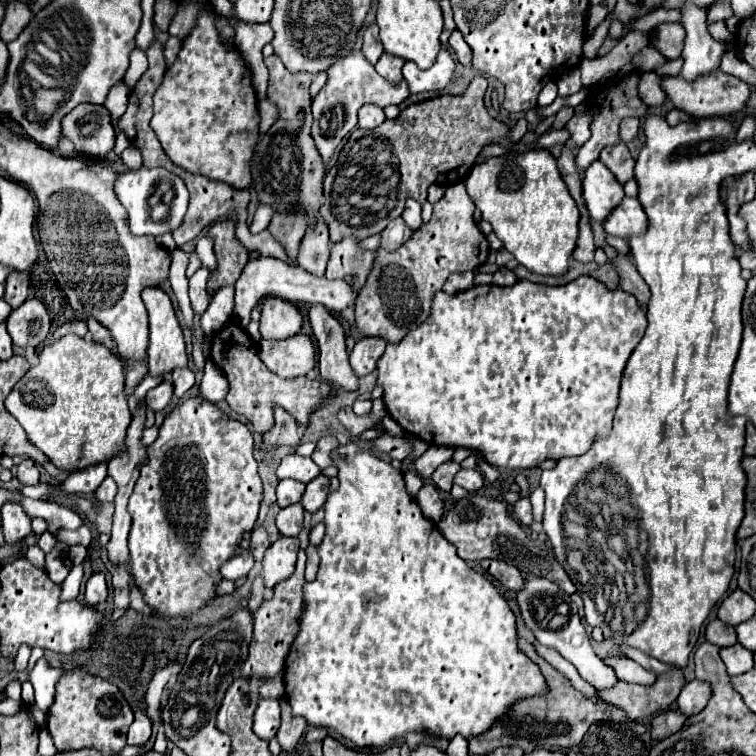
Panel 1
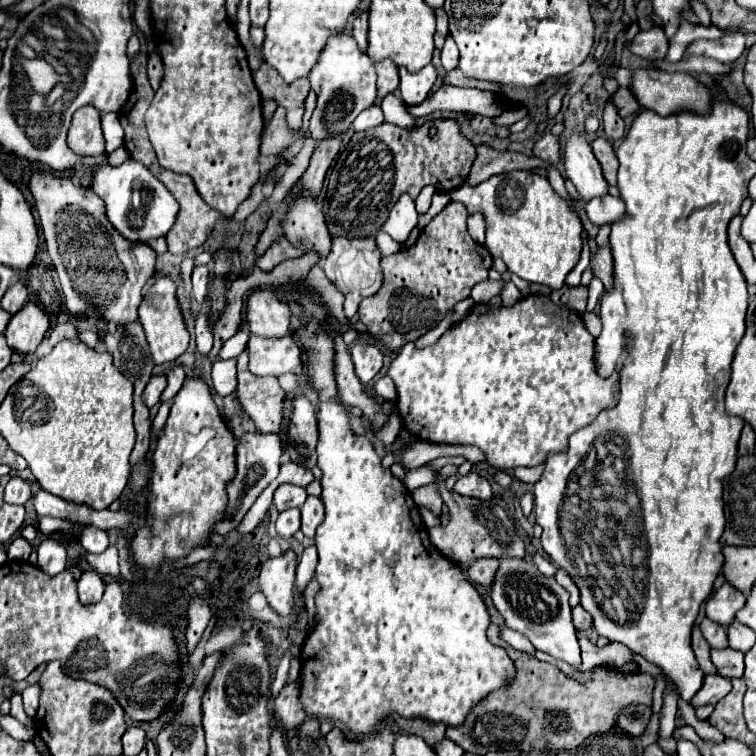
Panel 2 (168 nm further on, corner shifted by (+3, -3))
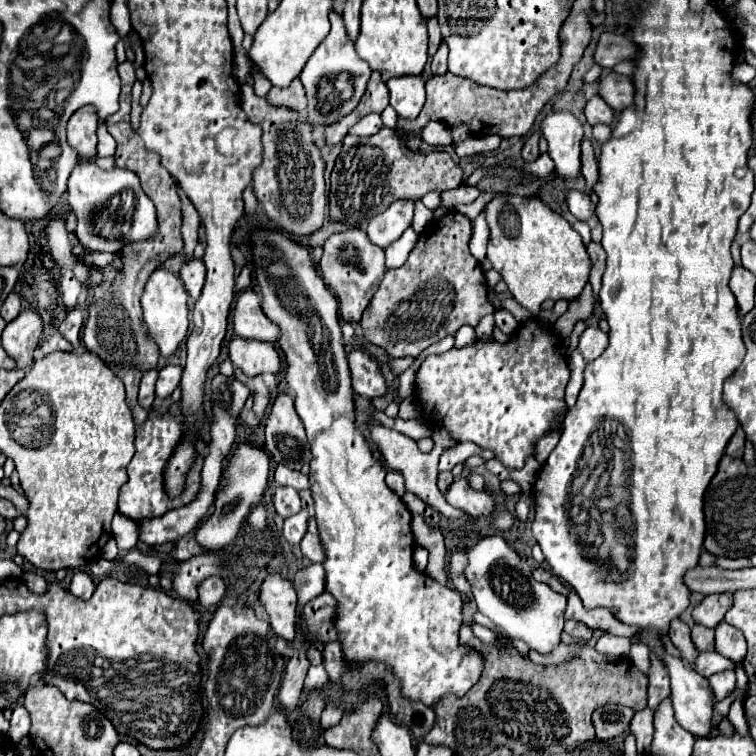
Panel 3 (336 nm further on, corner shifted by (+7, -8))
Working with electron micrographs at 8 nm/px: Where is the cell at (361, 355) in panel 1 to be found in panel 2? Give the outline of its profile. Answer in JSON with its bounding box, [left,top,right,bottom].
[351,343,383,385]

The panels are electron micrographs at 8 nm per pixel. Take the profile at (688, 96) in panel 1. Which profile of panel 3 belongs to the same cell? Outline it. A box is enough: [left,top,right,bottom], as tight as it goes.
[599,72,635,112]

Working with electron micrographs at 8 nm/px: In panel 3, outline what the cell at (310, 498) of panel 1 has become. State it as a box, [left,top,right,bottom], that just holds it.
[301,516,325,562]

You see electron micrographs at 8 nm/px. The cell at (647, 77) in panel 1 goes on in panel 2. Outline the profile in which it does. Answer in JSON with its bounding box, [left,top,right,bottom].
[609,87,641,117]

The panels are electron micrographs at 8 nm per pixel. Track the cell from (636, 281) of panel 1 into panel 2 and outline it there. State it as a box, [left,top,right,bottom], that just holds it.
[591,247,613,291]

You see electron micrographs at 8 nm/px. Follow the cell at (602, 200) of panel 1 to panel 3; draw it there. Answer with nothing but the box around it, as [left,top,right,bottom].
[541,112,583,180]

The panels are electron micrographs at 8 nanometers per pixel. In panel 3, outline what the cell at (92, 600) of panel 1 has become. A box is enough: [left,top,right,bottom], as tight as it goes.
[69,572,95,600]

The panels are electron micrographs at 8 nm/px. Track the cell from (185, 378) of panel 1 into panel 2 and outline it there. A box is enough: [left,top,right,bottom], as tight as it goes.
[161,365,187,401]

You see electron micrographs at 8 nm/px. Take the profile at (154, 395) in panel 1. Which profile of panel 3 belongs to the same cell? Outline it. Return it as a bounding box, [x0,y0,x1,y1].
[139,370,159,410]

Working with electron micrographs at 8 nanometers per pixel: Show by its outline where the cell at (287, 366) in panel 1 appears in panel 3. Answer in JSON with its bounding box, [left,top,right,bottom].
[229,336,281,376]

